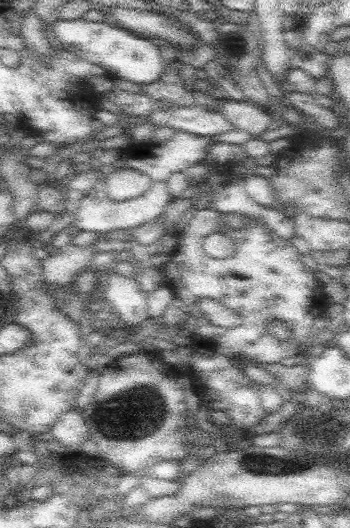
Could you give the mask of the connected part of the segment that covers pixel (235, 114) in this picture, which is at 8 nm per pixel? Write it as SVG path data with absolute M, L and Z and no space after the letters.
M225 98L220 113L234 125L234 129L240 129L259 136L267 131L272 121L271 112L261 106L251 104L249 101L237 102Z

